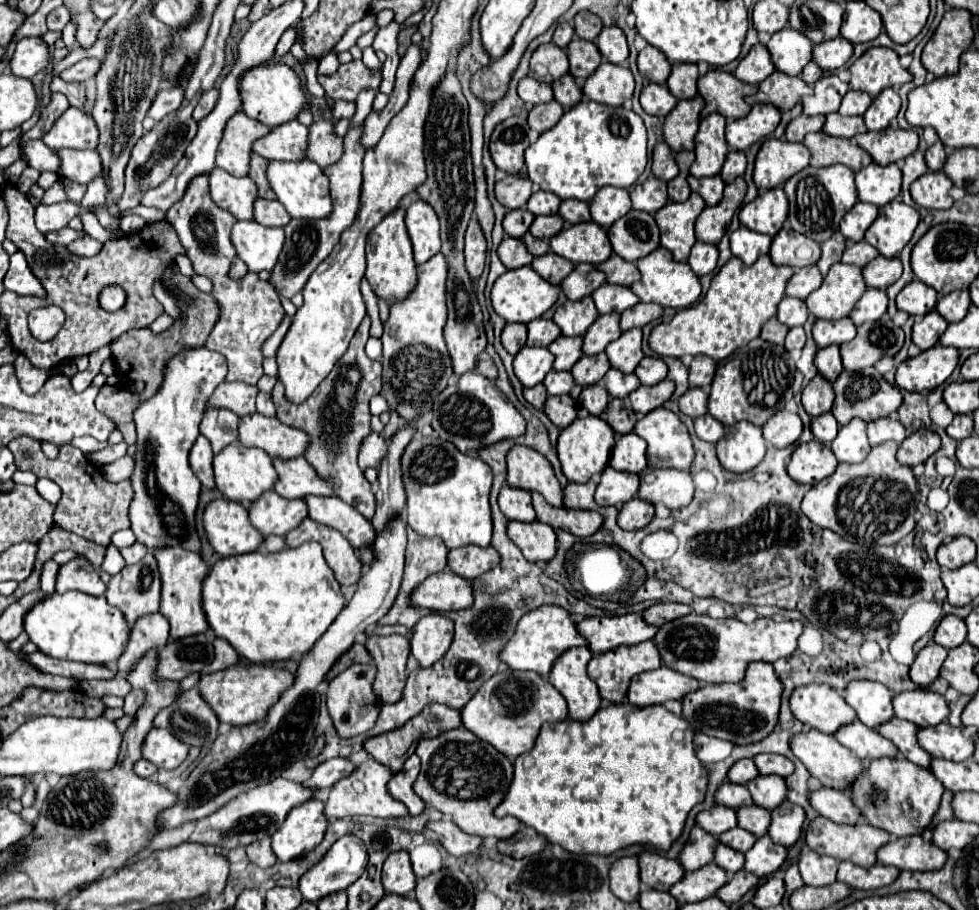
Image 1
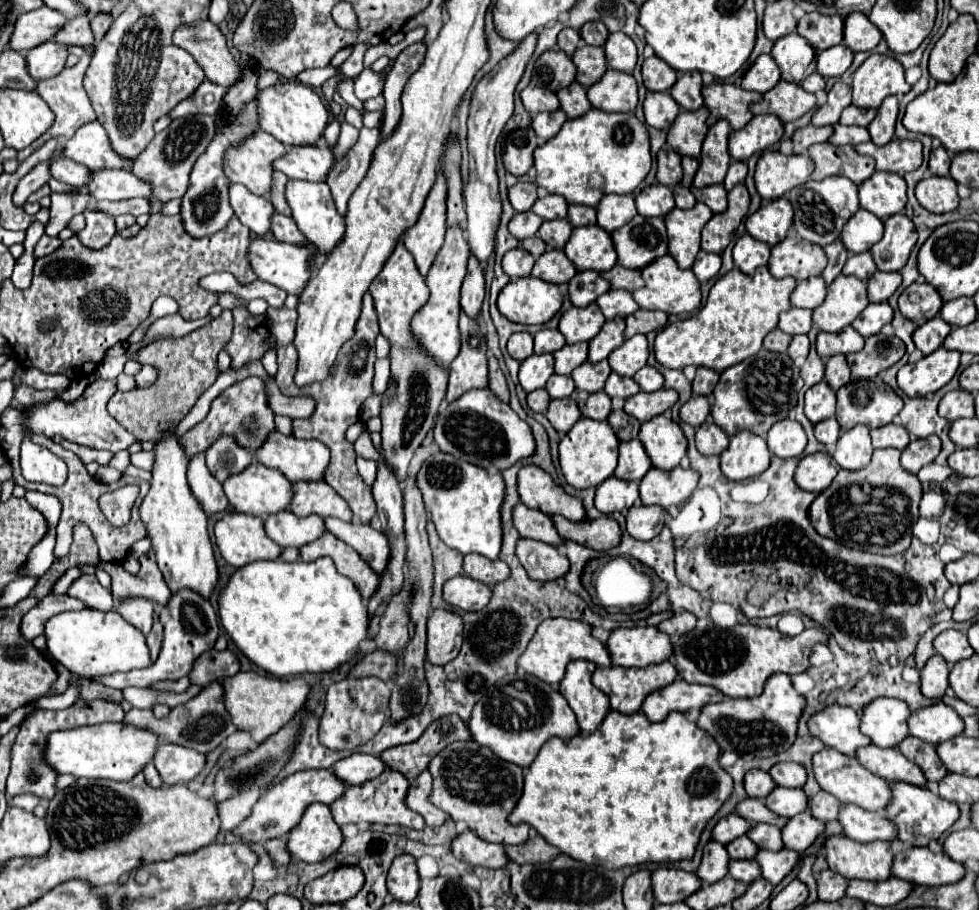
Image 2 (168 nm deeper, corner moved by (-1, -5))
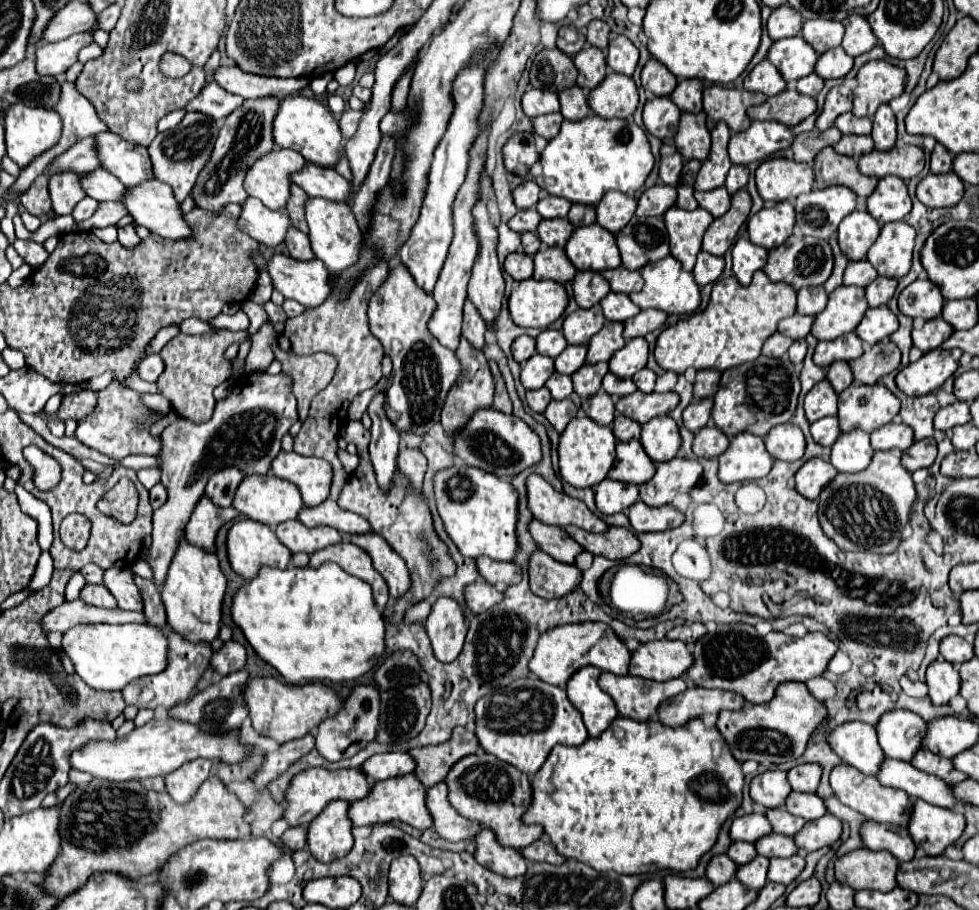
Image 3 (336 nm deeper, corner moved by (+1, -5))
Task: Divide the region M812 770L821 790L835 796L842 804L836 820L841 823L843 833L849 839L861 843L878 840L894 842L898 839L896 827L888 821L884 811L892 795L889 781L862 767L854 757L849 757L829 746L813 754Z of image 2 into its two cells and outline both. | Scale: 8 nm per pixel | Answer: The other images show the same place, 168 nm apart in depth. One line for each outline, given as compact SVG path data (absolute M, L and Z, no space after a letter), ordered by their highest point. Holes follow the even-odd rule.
M826 746L813 754L812 770L821 790L835 796L841 804L852 803L867 811L881 811L890 801L892 794L889 781L871 773L857 759L840 753L833 747Z
M852 803L840 805L837 821L843 827L843 833L854 841L890 841L898 839L896 827L888 821L886 811L867 811Z

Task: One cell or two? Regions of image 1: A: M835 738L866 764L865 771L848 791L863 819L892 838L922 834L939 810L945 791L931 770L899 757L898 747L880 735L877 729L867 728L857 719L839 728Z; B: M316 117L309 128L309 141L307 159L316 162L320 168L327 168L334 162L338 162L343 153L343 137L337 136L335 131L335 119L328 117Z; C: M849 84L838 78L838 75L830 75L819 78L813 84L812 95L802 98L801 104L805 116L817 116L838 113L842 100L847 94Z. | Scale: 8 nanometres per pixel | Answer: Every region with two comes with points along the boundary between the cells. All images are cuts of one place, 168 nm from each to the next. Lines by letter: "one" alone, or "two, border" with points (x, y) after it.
A: two, border (899, 758), (884, 756), (875, 758), (866, 764)
B: one
C: one

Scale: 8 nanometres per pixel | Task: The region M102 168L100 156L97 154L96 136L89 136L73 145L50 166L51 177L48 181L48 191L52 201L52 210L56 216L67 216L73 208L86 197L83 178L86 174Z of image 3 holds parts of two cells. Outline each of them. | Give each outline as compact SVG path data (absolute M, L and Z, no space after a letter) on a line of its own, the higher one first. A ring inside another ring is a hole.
M89 136L81 142L73 145L58 159L53 161L50 172L58 172L59 169L71 169L76 172L88 173L102 168L100 156L97 154L96 136Z
M59 169L51 174L48 191L52 201L52 210L56 216L67 216L73 208L86 197L83 178L86 173L71 169Z

